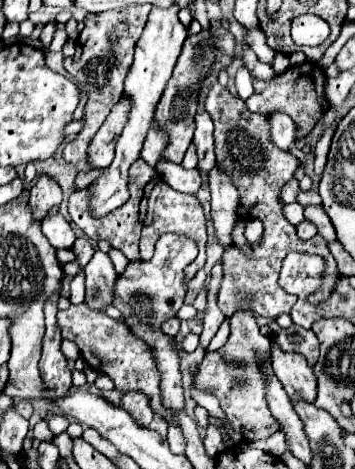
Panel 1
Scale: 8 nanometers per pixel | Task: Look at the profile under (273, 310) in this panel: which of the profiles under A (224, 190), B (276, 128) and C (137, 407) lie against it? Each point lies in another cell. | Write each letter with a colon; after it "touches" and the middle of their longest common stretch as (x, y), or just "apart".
A: touches (235, 185)
B: touches (270, 137)
C: apart

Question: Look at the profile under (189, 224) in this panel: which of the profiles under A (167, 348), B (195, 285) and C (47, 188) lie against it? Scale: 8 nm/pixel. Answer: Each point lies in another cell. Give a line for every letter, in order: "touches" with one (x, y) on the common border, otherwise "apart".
A: touches (185, 267)
B: touches (193, 277)
C: apart

